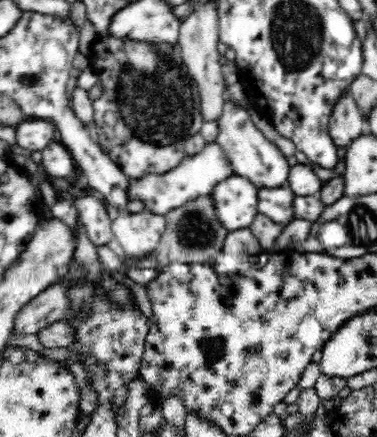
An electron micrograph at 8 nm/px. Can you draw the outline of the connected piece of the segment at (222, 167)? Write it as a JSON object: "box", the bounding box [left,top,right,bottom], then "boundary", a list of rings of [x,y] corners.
{"box":[129,140,233,216],"boundary":[[[216,140],[211,141],[197,154],[186,154],[175,168],[163,176],[149,174],[139,180],[129,178],[131,181],[131,186],[129,186],[130,201],[143,200],[146,202],[149,212],[164,216],[169,210],[183,206],[187,200],[207,196],[213,192],[213,188],[219,182],[233,175],[233,167],[227,159],[227,153],[223,152],[221,145]]]}

